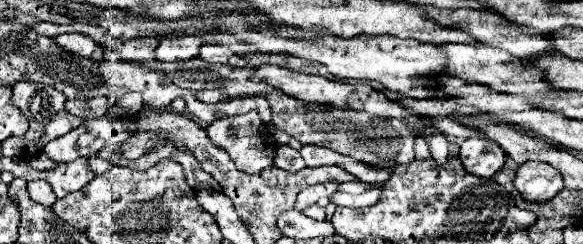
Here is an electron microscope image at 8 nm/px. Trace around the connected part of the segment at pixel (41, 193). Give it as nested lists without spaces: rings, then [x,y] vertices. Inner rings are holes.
[[[46,180],[28,182],[28,192],[30,192],[32,200],[42,206],[52,206],[56,202],[56,194],[52,192],[52,186]]]

